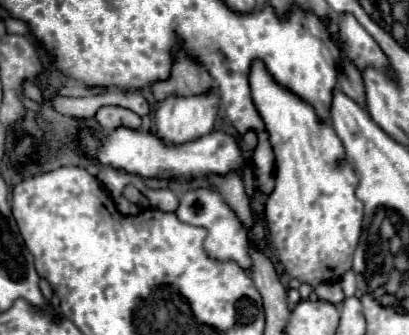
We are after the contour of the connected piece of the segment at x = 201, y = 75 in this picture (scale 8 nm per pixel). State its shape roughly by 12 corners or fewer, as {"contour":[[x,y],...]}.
{"contour":[[176,52],[172,76],[152,86],[156,102],[168,96],[208,94],[210,74]]}

